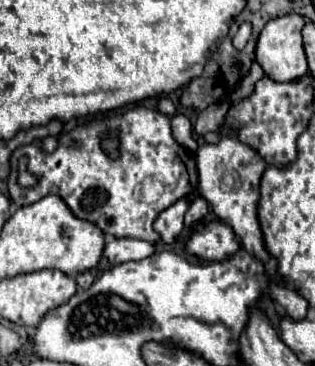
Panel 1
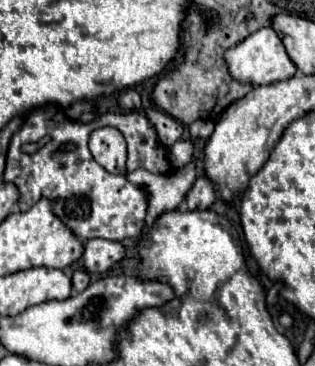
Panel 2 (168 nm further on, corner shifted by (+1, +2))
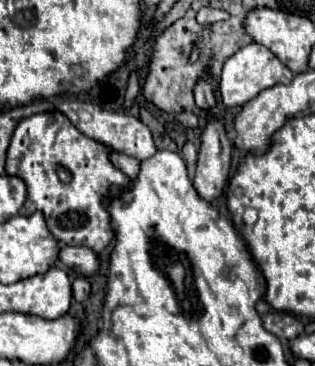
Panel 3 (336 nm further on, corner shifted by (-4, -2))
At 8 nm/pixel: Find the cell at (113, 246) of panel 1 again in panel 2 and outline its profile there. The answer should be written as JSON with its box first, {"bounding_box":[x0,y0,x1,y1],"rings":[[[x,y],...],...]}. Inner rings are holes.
{"bounding_box":[82,239,124,273],"rings":[[[106,239],[84,241],[82,265],[90,273],[106,273],[122,257],[124,257],[124,247],[118,241],[106,241]]]}

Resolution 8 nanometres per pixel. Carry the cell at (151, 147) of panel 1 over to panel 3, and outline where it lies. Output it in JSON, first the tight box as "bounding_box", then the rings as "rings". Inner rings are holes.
{"bounding_box":[5,111,131,253],"rings":[[[61,111],[37,113],[37,115],[21,119],[21,123],[17,125],[17,129],[13,133],[9,153],[7,153],[7,165],[5,165],[7,175],[21,177],[27,185],[29,195],[19,213],[33,215],[33,211],[39,209],[45,215],[49,231],[61,245],[85,245],[85,247],[91,247],[97,253],[101,253],[115,239],[113,227],[111,227],[111,215],[109,215],[103,199],[111,193],[113,187],[119,187],[119,195],[125,195],[125,191],[129,191],[129,187],[131,187],[131,179],[111,163],[109,155],[111,155],[109,147],[105,147],[103,143],[97,143],[95,139],[81,135],[81,131],[77,131],[77,127],[73,127],[73,123]],[[57,165],[65,165],[71,171],[73,179],[69,185],[63,185],[59,181],[59,177],[55,173]]]}

